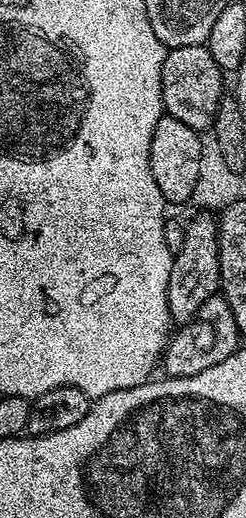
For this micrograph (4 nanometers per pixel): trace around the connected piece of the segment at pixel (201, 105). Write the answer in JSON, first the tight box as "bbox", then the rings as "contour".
{"bbox":[161,45,225,133],"contour":[[[185,45],[170,48],[161,69],[161,93],[163,109],[177,121],[189,125],[189,129],[200,133],[210,132],[215,126],[215,114],[225,97],[223,91],[225,72],[203,45]]]}

